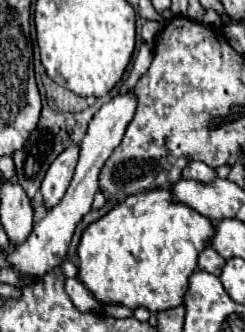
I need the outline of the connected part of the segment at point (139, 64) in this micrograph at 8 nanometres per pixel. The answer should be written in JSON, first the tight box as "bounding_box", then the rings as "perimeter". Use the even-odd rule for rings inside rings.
{"bounding_box":[120,42,154,92],"perimeter":[[[142,42],[140,50],[138,50],[138,54],[136,54],[136,58],[134,58],[134,68],[132,68],[128,80],[122,84],[120,92],[128,92],[130,88],[134,88],[136,82],[138,82],[138,78],[148,72],[148,66],[150,66],[150,62],[152,62],[152,48],[154,48],[154,46],[152,46],[150,42]]]}

